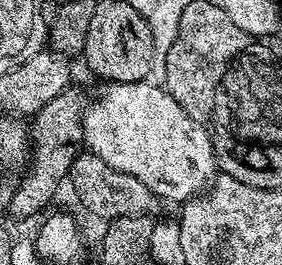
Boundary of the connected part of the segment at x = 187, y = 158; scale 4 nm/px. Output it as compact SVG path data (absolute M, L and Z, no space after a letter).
M153 81L145 82L111 82L106 91L85 107L82 116L82 133L87 142L89 153L98 154L104 164L116 168L120 172L128 172L140 180L140 184L148 187L159 199L175 204L190 201L198 197L209 187L216 174L214 144L210 141L210 131L200 125L161 85Z

